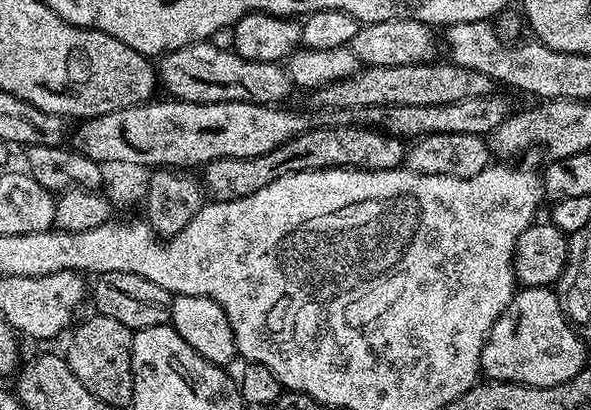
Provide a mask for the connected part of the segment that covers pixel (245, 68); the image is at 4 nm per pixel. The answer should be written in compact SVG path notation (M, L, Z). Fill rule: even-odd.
M211 40L196 41L181 49L175 49L173 53L163 54L158 61L158 81L165 94L181 101L193 101L194 103L222 103L223 101L249 101L259 105L279 106L294 93L292 80L288 77L288 70L283 64L271 61L270 63L258 63L250 59L242 59L235 51L219 49L212 45Z

